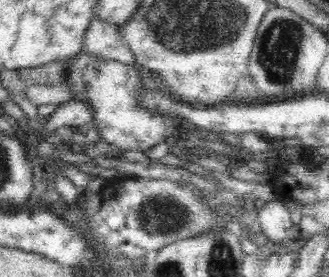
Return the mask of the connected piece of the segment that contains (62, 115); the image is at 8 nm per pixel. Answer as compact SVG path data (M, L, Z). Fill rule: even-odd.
M70 99L66 103L59 105L59 108L44 120L44 134L49 132L54 136L54 130L63 125L84 129L89 125L91 118L93 118L93 107L83 103L83 101Z

